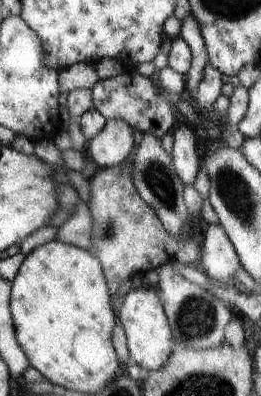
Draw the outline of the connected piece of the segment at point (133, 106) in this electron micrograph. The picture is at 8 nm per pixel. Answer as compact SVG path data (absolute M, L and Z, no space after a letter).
M124 68L121 74L100 79L92 88L93 107L105 120L118 119L126 122L134 131L153 134L161 139L164 134L174 130L176 118L170 102L158 88L158 82L150 81L146 74L135 72L134 68Z

